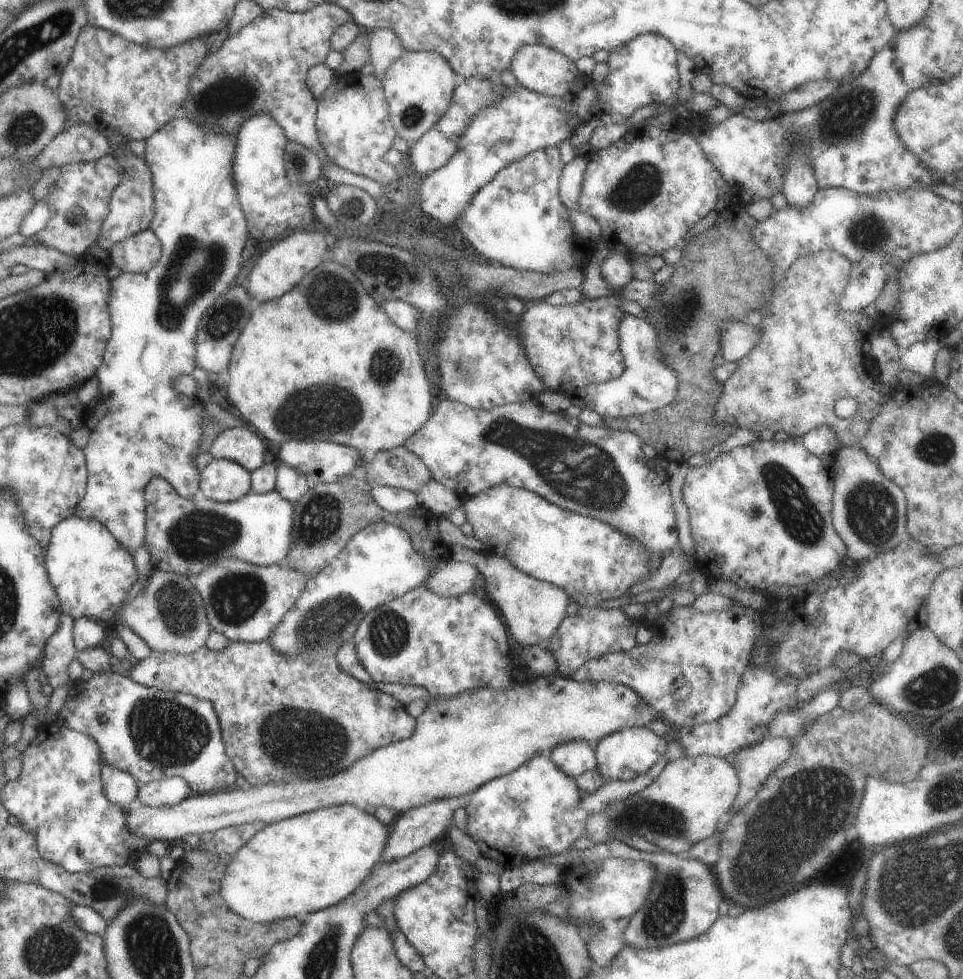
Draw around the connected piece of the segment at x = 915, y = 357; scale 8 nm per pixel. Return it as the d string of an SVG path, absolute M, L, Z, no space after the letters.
M928 339L907 346L898 357L899 367L931 380L934 359L940 348L938 341Z

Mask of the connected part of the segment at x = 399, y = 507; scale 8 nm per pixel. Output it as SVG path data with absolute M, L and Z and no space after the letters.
M371 485L370 498L378 508L389 513L409 511L417 506L413 491L388 485Z

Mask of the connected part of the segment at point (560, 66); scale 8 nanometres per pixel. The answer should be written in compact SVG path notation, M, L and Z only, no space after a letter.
M523 44L510 59L508 70L522 88L559 98L581 77L571 61L542 45Z

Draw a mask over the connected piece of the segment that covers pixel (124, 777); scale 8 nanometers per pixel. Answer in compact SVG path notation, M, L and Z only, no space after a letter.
M102 763L99 768L99 780L106 800L129 810L135 803L138 783L127 772Z

